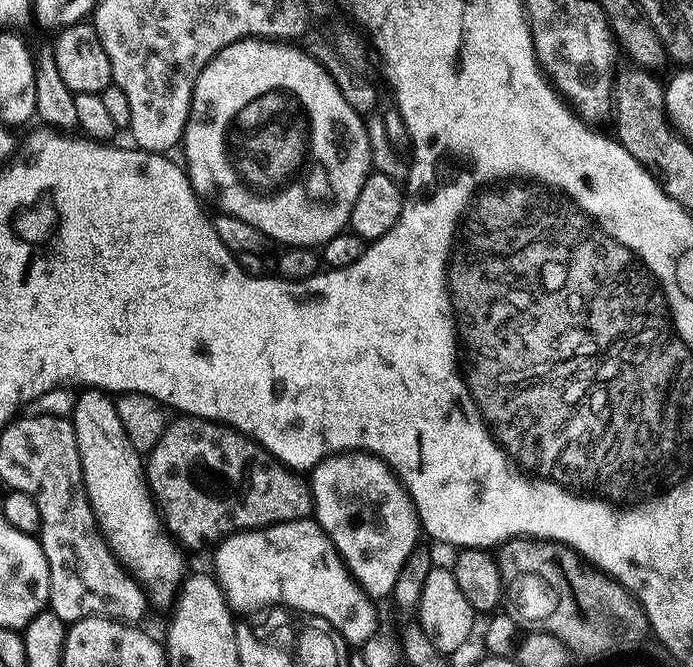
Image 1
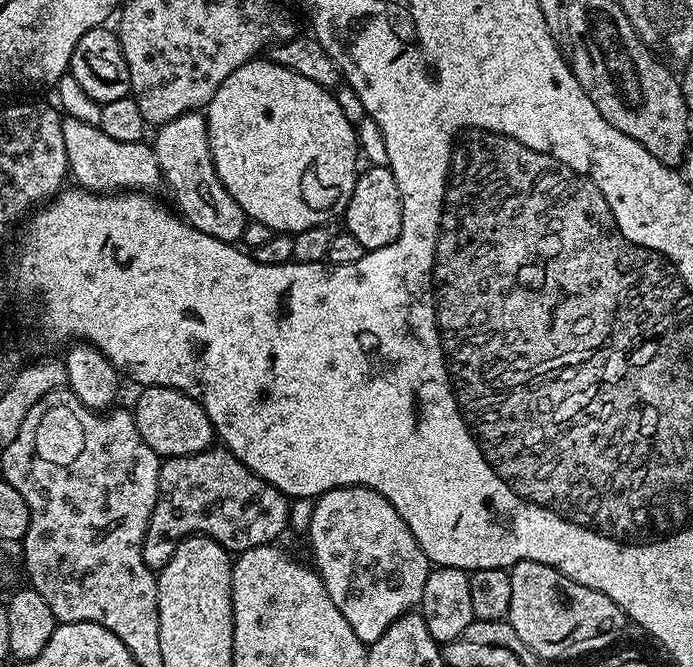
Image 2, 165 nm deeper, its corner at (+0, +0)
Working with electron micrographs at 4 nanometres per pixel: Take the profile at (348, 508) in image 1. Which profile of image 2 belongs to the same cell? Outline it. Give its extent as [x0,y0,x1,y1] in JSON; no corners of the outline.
[306,486,418,646]

